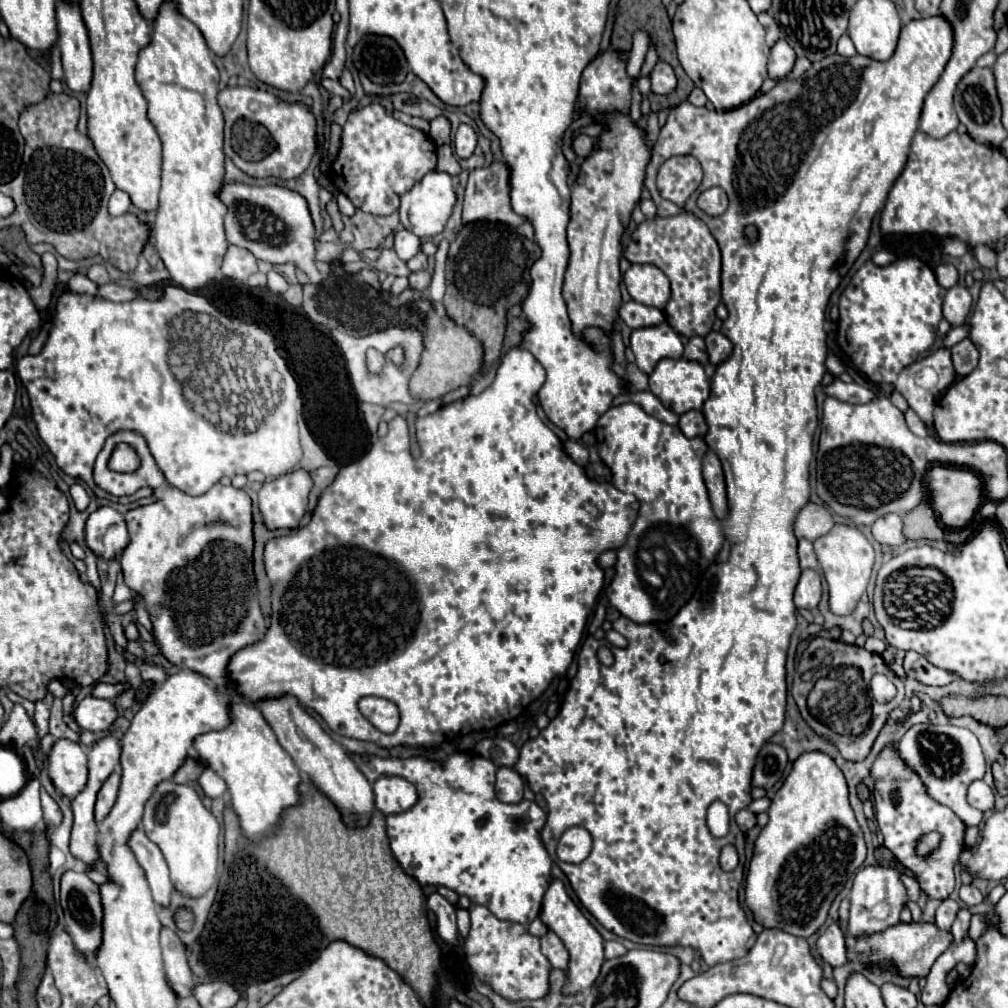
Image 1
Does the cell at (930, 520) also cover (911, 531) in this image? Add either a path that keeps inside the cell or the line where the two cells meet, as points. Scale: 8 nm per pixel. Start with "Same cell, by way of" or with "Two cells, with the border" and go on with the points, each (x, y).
Same cell, by way of (920, 524)

